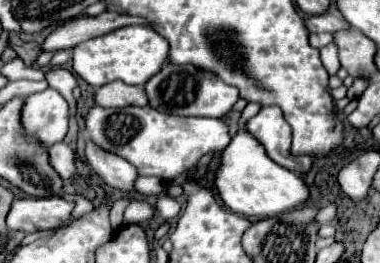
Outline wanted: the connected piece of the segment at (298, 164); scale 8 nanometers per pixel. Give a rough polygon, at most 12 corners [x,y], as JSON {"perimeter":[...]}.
{"perimeter":[[264,106],[246,130],[276,164],[310,170],[310,156],[290,154],[290,124],[278,106]]}

